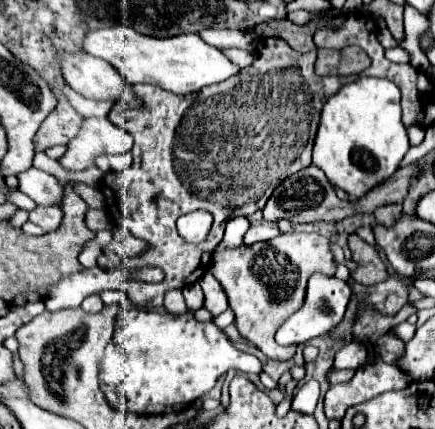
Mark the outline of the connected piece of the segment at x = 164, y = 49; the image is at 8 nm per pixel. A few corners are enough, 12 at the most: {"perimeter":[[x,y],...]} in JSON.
{"perimeter":[[90,30],[84,50],[124,80],[178,96],[238,72],[198,34]]}

